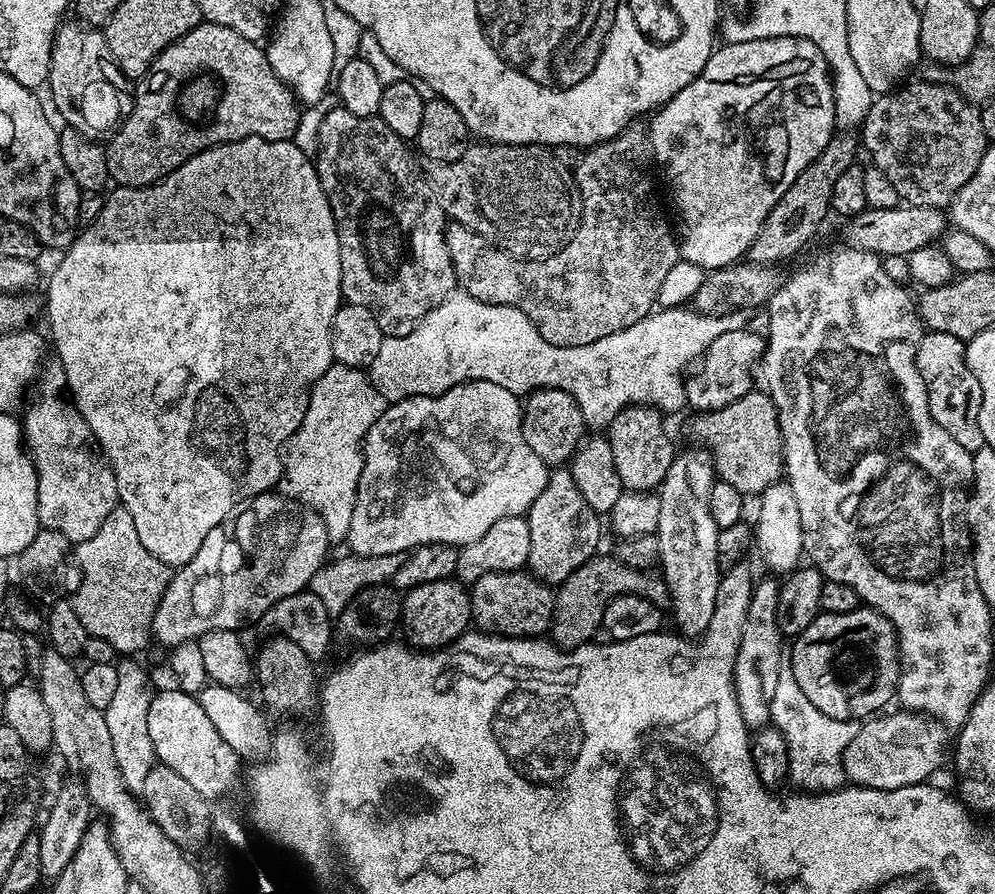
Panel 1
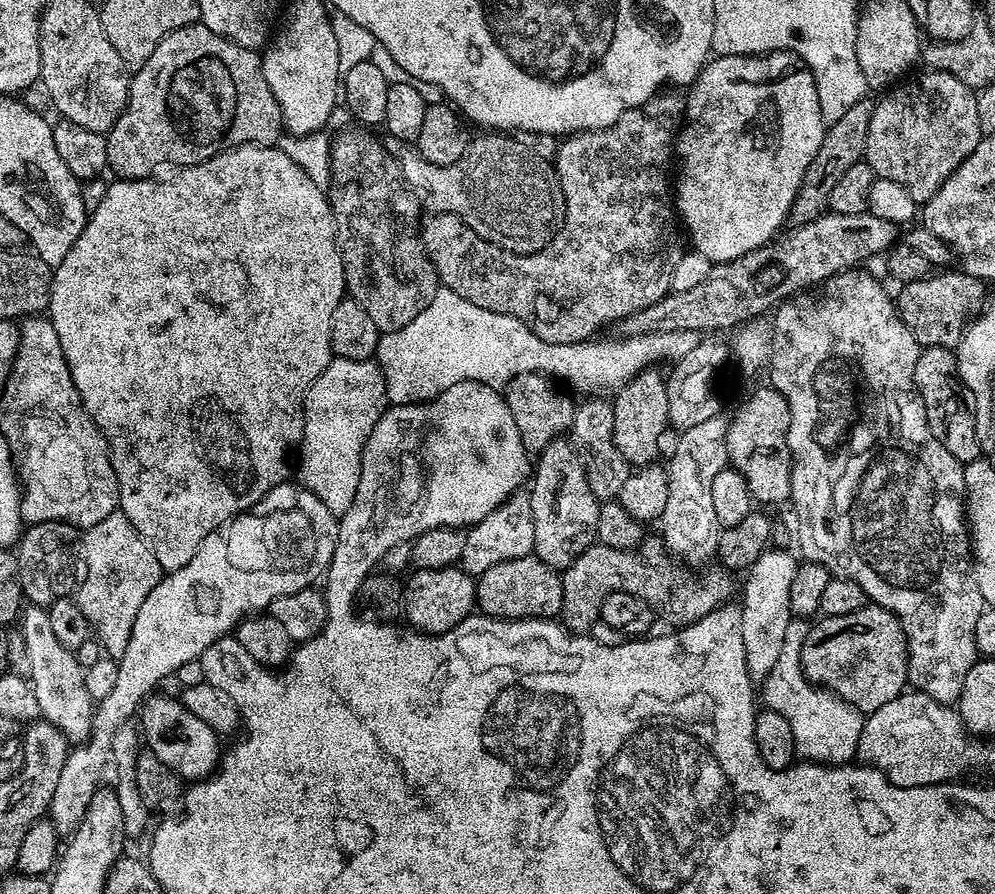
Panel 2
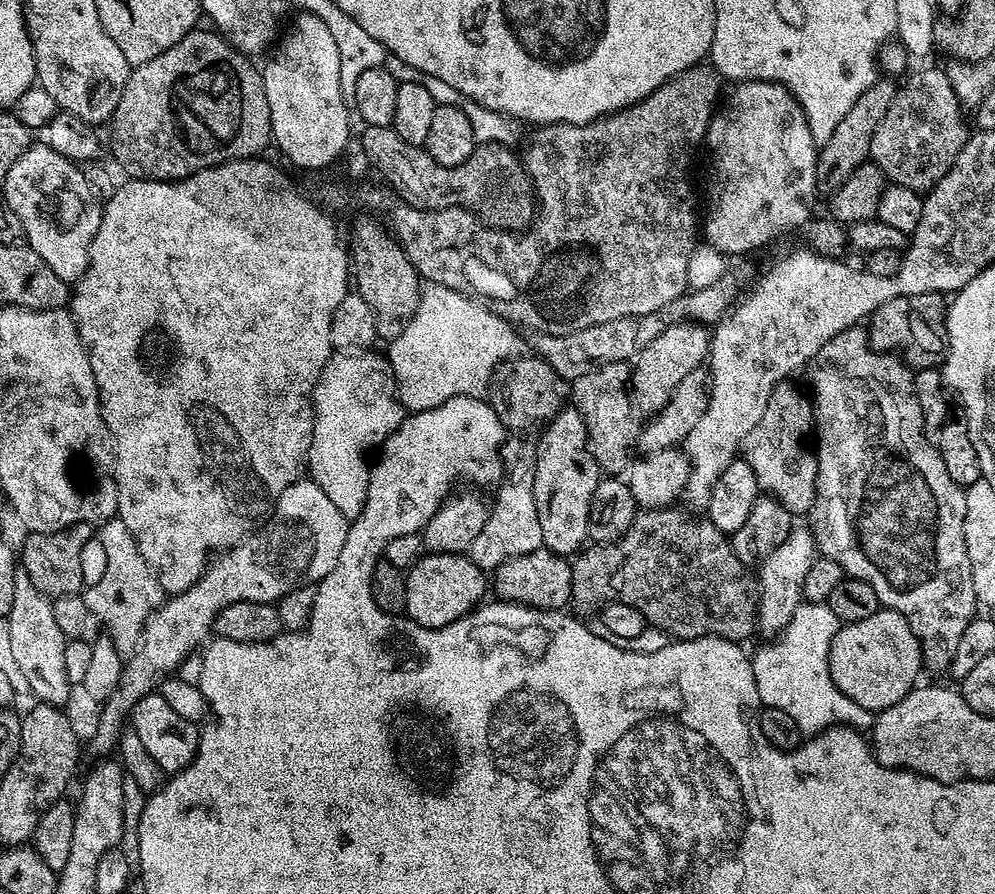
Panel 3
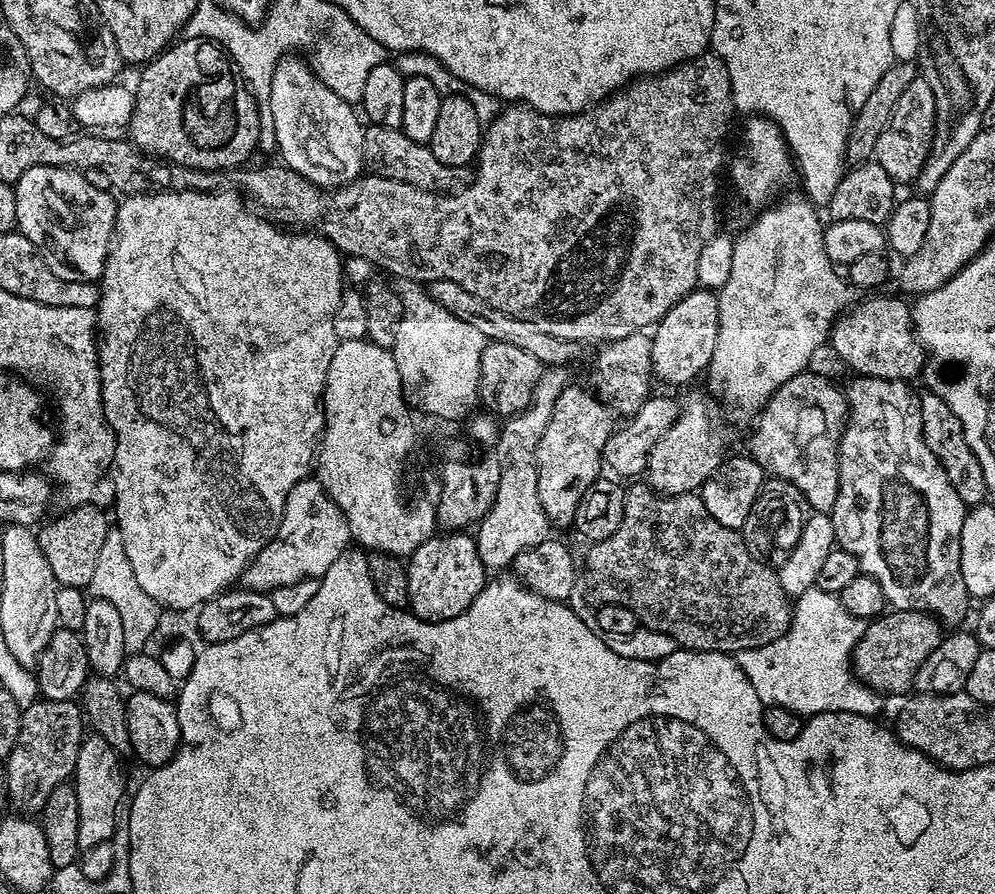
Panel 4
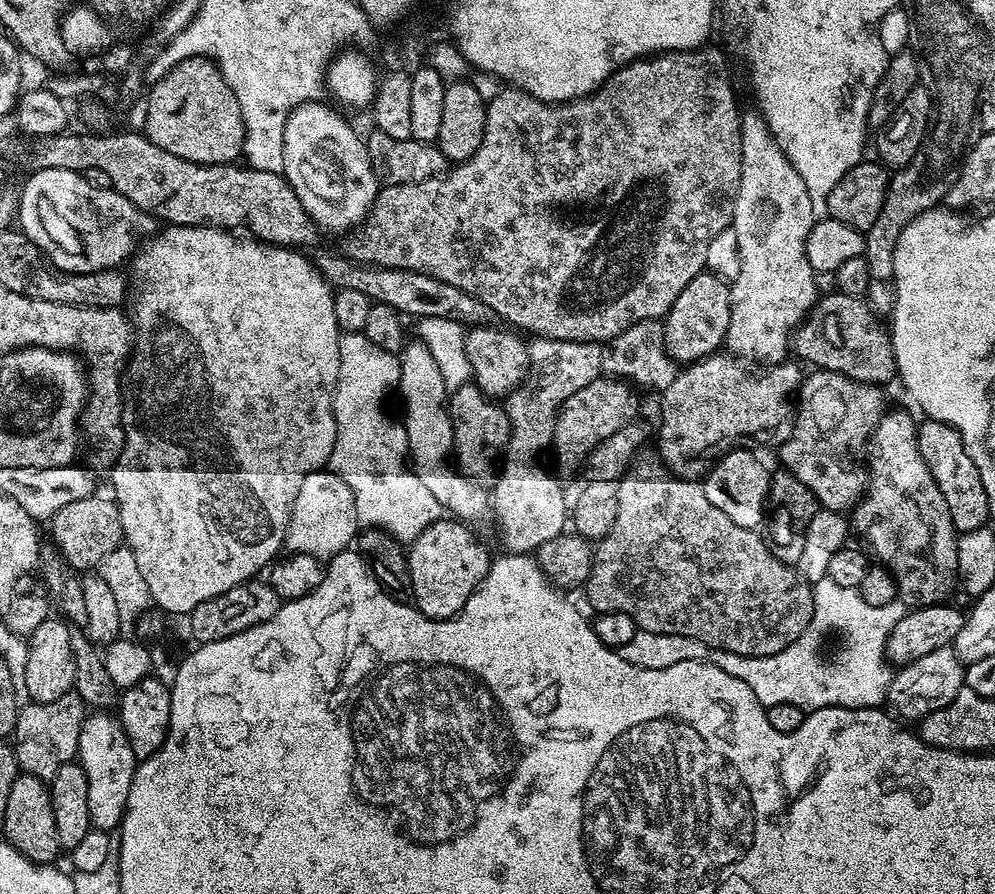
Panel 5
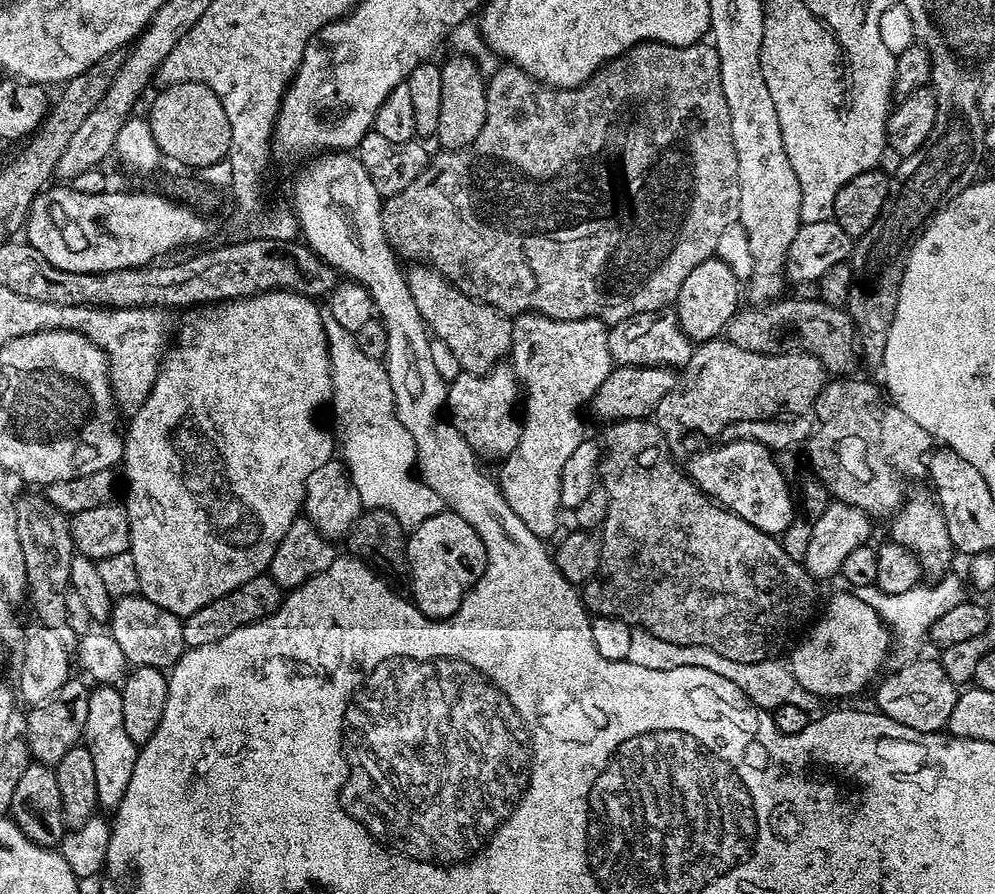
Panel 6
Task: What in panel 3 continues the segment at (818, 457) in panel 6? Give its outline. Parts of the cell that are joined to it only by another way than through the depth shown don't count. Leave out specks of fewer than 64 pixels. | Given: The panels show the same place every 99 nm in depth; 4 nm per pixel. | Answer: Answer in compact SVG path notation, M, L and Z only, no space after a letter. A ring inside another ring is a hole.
M792 382L777 384L770 394L770 402L766 402L766 411L758 426L746 434L742 445L742 459L754 470L754 478L758 478L761 493L773 496L793 517L807 517L812 510L812 503L816 497L816 479L818 478L818 462L815 451L810 447L810 437L814 432L814 417L812 415L812 401L809 393L803 387L795 388Z

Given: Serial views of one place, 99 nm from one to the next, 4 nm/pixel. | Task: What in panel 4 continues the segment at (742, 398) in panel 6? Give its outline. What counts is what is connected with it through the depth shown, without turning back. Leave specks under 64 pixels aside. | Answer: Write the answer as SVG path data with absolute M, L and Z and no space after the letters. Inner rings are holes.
M692 392L688 401L683 401L680 417L666 434L662 434L662 438L658 438L654 450L650 450L648 455L646 483L663 496L677 496L703 488L704 483L716 473L716 467L725 459L724 428L716 417L717 401L701 392Z

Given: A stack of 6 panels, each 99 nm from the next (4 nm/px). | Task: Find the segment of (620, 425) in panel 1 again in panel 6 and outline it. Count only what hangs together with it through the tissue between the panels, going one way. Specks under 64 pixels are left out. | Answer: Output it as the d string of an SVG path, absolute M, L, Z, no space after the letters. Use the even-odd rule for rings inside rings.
M713 258L694 266L686 282L682 282L682 290L678 290L674 305L684 333L694 342L717 339L727 329L732 315L741 307L740 292L742 296L742 281L734 278L726 262Z

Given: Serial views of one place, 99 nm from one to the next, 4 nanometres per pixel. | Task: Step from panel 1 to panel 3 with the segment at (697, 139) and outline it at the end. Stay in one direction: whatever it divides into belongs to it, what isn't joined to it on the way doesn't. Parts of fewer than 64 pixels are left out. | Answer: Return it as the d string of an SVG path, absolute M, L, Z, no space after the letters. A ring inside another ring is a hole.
M745 81L735 85L736 88L728 96L728 105L721 107L718 114L713 115L708 123L708 134L706 137L706 148L712 151L712 185L708 188L708 213L702 216L702 236L710 246L714 246L725 256L735 258L743 252L752 252L763 244L771 242L775 236L782 232L788 232L791 228L803 229L813 219L812 207L816 204L818 189L816 187L816 153L818 145L810 134L810 128L806 122L806 116L799 102L792 97L788 88L775 84L772 81Z

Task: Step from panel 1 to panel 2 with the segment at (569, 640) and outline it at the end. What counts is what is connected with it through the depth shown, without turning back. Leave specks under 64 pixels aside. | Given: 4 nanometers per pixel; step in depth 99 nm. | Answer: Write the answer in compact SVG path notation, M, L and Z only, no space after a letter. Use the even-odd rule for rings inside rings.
M599 542L591 544L572 565L563 569L562 610L559 619L565 628L573 634L588 634L600 623L602 602L610 598L610 594L629 592L642 602L651 606L653 613L660 616L668 626L687 626L697 624L704 616L713 612L721 604L731 601L732 580L725 569L719 566L709 567L697 578L691 567L685 566L667 551L660 553L651 560L648 556L636 556L635 551L614 550Z

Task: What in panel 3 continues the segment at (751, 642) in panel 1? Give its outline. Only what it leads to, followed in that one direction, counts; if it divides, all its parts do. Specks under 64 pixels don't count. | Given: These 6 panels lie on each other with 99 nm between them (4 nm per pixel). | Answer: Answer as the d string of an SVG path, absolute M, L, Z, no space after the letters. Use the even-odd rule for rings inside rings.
M796 526L786 538L786 542L782 542L782 546L778 546L778 550L774 550L774 554L770 554L770 558L766 558L763 564L759 565L756 622L759 631L761 633L764 631L768 635L765 637L775 638L779 636L790 622L790 618L794 618L794 610L802 602L802 582L806 582L806 574L809 573L810 566L816 560L817 555L816 539L812 536L811 527L800 528L800 526Z

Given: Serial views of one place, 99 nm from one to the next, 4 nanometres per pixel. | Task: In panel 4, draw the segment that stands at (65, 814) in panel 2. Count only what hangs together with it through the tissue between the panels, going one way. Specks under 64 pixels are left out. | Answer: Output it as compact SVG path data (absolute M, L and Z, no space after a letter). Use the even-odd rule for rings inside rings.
M315 478L300 480L294 490L290 490L290 498L286 498L286 506L282 514L282 522L274 534L274 538L244 568L243 587L255 592L271 593L278 586L290 586L299 580L314 580L326 574L343 552L349 551L352 531L336 503L326 494L326 490Z

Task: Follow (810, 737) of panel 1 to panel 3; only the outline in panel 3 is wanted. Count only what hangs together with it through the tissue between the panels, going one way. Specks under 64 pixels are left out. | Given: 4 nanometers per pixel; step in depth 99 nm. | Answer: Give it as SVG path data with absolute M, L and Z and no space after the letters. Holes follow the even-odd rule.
M801 602L794 610L794 618L790 618L783 632L771 642L764 642L768 644L762 645L756 653L754 651L751 653L756 693L761 705L790 714L790 718L794 718L794 726L798 726L802 734L819 734L835 724L846 724L849 728L868 730L874 723L873 712L866 710L866 706L858 706L854 698L846 698L846 694L842 694L842 690L834 686L834 678L830 678L828 665L830 642L841 627L840 620L834 618L834 613L830 611L830 606L826 602L822 604Z

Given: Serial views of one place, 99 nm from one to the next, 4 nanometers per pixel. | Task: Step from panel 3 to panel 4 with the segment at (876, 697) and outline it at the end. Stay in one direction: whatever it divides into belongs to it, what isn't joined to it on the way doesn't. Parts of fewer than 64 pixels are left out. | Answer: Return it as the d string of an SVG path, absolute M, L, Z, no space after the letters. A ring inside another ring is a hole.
M889 611L887 614L876 617L865 627L862 638L852 651L852 670L860 681L881 694L888 692L904 692L916 683L916 675L923 663L934 653L942 639L942 625L935 616L927 612L897 612Z

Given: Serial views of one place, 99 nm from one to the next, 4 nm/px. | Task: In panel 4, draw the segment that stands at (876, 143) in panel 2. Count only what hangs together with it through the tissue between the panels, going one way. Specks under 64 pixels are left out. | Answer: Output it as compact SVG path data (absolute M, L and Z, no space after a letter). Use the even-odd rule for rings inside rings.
M922 78L910 82L902 98L898 98L898 106L894 106L890 122L886 130L882 130L882 138L878 138L874 157L875 163L880 164L882 170L886 170L886 174L890 174L890 178L896 181L897 185L911 185L924 169L924 163L932 149L935 118L936 99L930 86Z

